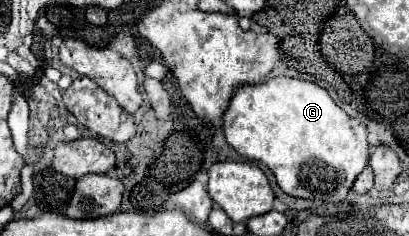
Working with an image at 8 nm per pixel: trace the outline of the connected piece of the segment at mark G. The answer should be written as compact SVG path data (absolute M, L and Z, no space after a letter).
M269 78L255 86L243 86L235 92L223 116L223 130L227 142L245 158L265 164L277 178L279 188L295 198L325 200L327 204L341 204L355 178L367 168L369 142L367 128L347 116L321 86L297 78Z

